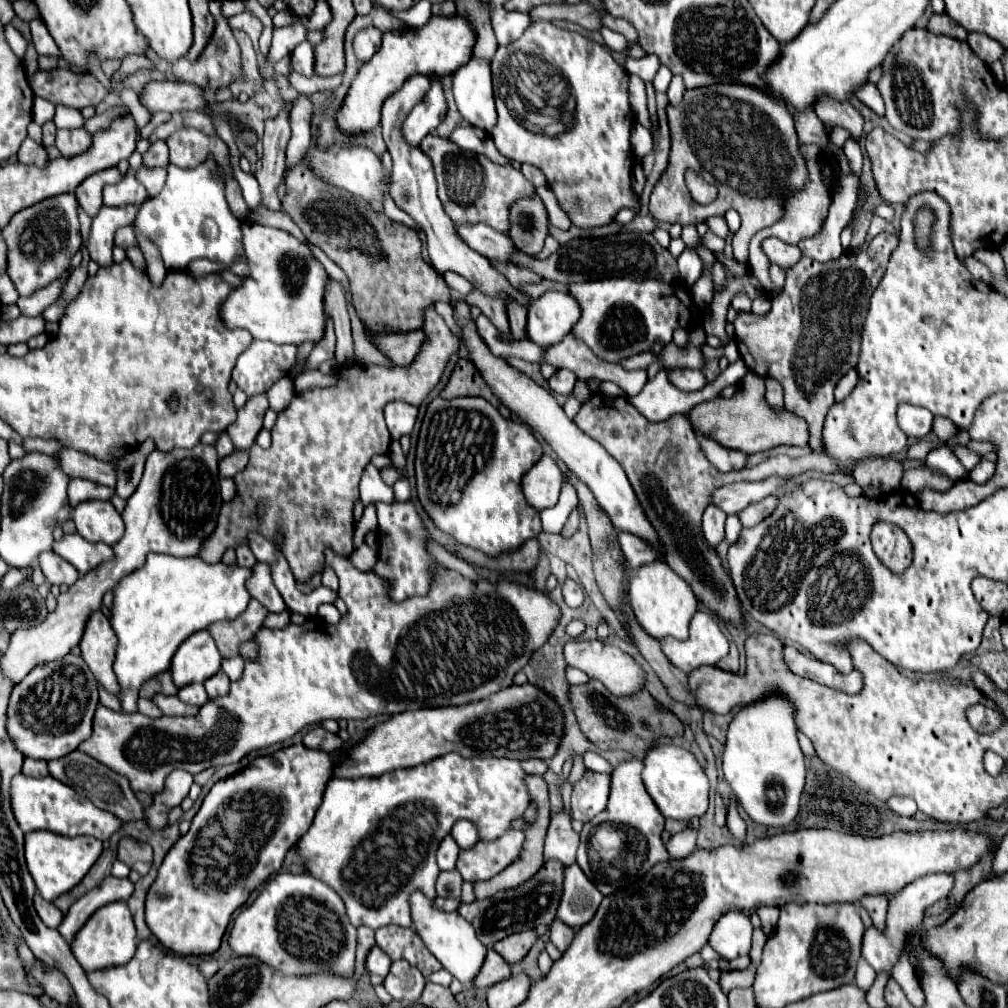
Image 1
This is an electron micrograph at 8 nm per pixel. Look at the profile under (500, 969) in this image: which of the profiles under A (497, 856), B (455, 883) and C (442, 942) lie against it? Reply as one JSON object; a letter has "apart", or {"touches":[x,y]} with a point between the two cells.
{"A":"apart","B":"apart","C":{"touches":[481,967]}}

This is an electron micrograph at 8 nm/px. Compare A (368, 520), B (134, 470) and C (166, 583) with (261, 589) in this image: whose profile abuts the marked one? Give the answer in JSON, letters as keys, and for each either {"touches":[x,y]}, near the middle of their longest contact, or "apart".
{"A":"apart","B":"apart","C":{"touches":[245,583]}}

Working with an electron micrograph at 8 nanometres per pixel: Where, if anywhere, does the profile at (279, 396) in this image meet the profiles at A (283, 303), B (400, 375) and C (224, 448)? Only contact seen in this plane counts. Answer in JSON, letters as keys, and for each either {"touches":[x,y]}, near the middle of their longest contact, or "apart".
{"A":"apart","B":{"touches":[288,404]},"C":"apart"}

